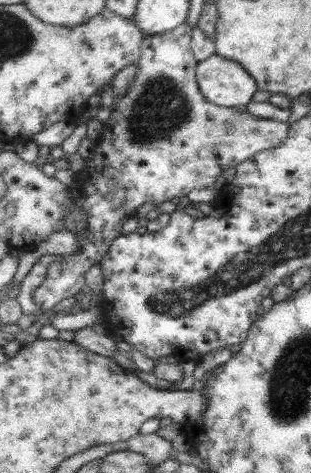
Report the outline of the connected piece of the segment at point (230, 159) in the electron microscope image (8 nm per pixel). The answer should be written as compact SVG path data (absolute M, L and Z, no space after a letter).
M185 22L164 34L145 35L140 61L136 63L139 68L137 77L126 90L125 97L115 103L110 119L103 124L102 139L96 143L94 156L86 160L85 167L76 174L79 188L85 189L82 208L88 215L87 231L76 235L79 251L63 256L64 262L51 263L43 283L36 287L32 296L34 303L45 313L63 299L75 297L86 286L87 271L95 263L100 263L108 254L113 240L123 234L125 218L136 218L144 209L171 202L173 197L185 197L193 189L213 187L225 169L236 168L255 154L281 147L288 141L292 130L289 121L259 119L243 106L222 107L205 98L196 79L199 61L192 52L192 33L193 28Z

